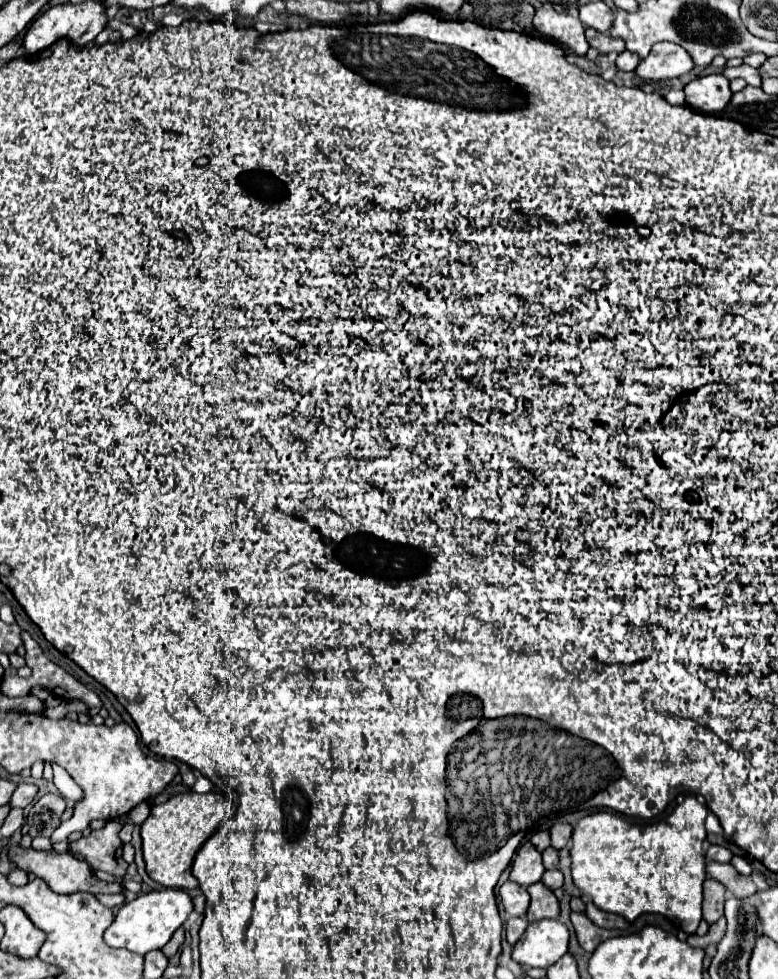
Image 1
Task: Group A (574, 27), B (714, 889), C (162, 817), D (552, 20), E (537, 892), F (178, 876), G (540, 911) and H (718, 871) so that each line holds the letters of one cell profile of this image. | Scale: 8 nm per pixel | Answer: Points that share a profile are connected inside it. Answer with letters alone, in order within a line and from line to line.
A D
B
C F
E G
H

